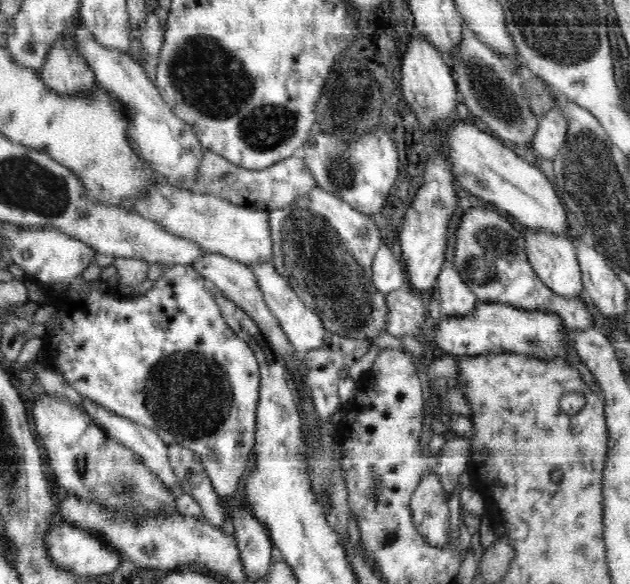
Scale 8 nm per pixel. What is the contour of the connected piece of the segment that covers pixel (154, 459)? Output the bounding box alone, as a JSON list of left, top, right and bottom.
[82,397,179,487]

